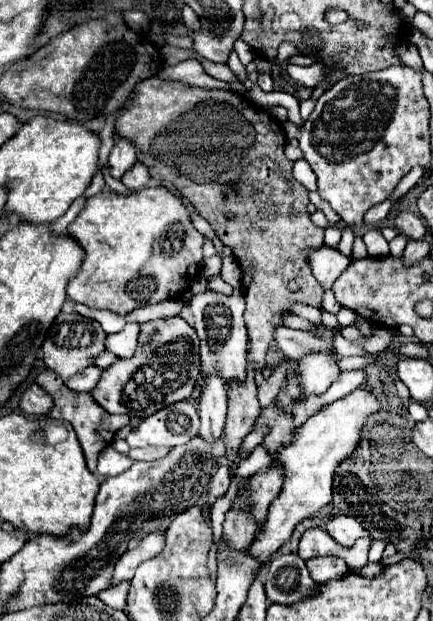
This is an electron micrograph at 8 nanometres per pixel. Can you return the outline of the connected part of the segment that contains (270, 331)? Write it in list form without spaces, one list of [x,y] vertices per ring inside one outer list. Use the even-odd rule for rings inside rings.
[[[148,77],[138,87],[134,87],[134,101],[124,107],[114,125],[114,133],[120,139],[130,139],[136,149],[140,151],[140,157],[136,157],[140,163],[144,163],[152,175],[152,179],[158,179],[162,183],[174,185],[182,197],[188,199],[192,207],[212,225],[214,233],[220,237],[220,241],[228,247],[232,247],[232,253],[242,269],[242,285],[246,289],[246,327],[248,327],[248,377],[244,383],[234,381],[230,385],[228,395],[228,419],[224,427],[224,443],[226,443],[226,465],[236,475],[238,459],[242,451],[244,437],[254,429],[254,419],[260,415],[260,403],[256,397],[256,383],[254,383],[254,369],[264,367],[264,357],[268,347],[274,345],[274,329],[282,325],[282,315],[290,313],[290,305],[294,303],[306,303],[316,309],[322,305],[324,289],[318,287],[318,281],[314,279],[310,265],[308,265],[308,251],[318,249],[324,243],[324,229],[314,227],[310,221],[310,215],[306,211],[308,191],[292,177],[294,161],[290,161],[284,155],[286,135],[282,125],[264,109],[252,105],[246,101],[246,97],[226,91],[226,89],[198,89],[190,87],[186,83],[176,81],[164,81],[160,77]],[[232,115],[238,117],[238,123],[226,123],[222,117]],[[226,213],[232,213],[234,219],[226,219]],[[294,279],[300,285],[298,293],[288,291],[288,281]]]

